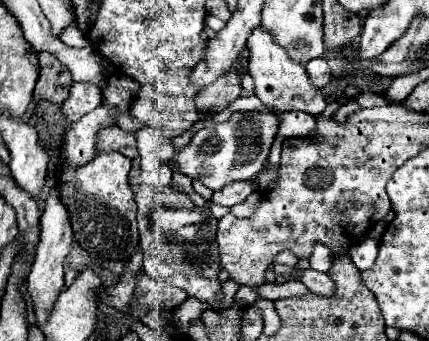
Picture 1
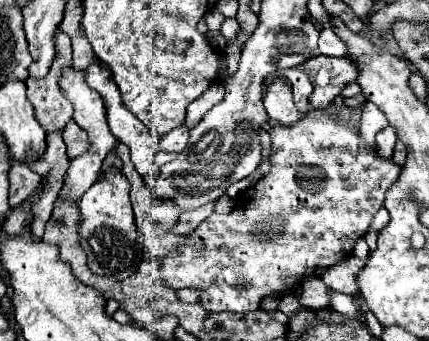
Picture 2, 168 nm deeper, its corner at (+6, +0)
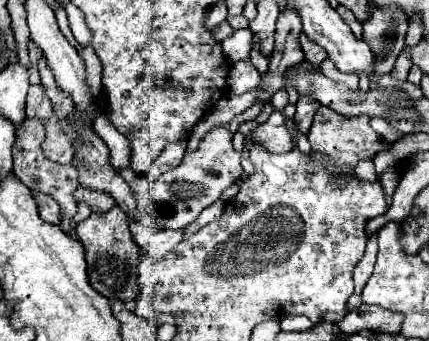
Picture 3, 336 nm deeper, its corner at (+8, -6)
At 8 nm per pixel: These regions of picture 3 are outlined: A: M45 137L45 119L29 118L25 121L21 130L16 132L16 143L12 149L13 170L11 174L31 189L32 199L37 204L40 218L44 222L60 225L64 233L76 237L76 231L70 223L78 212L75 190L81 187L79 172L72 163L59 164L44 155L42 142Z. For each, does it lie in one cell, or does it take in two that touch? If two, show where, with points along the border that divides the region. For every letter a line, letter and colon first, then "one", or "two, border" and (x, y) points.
A: two, border (31, 191), (38, 190), (47, 193), (53, 199), (59, 208), (59, 224)

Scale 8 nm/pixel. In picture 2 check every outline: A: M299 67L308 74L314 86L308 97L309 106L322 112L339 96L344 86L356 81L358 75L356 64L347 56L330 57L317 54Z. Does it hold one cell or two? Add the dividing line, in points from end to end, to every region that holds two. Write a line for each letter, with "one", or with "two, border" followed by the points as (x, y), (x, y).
A: one

